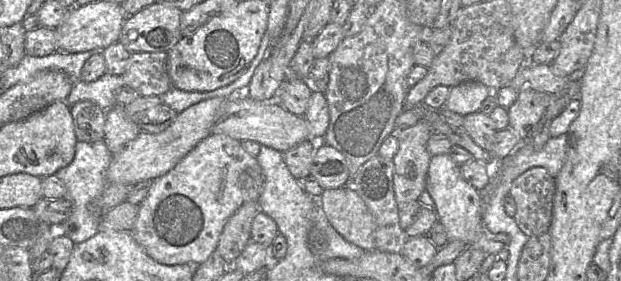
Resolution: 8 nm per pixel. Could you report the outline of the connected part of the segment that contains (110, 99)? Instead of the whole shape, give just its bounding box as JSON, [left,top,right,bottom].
[68,73,124,111]

